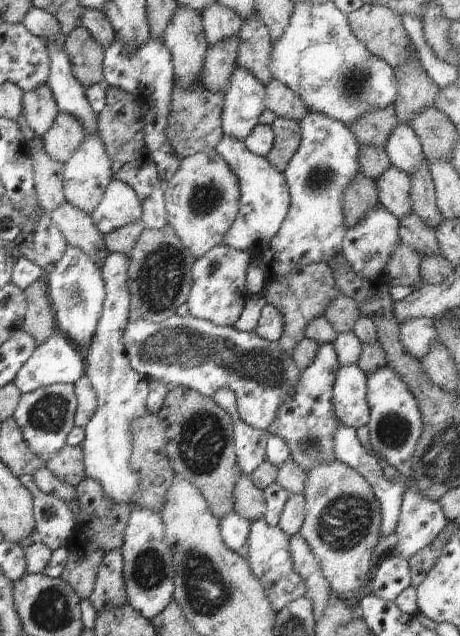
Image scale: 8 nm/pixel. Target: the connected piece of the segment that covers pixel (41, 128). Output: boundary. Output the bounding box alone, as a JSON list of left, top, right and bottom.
[22,84,59,138]

